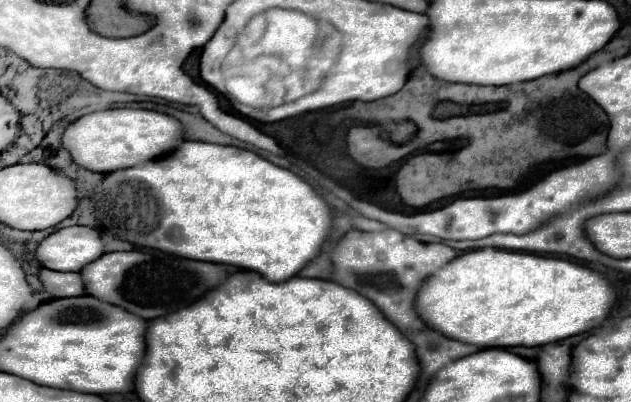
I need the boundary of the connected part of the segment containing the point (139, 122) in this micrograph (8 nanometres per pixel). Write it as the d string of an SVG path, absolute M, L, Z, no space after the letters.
M113 108L81 116L71 122L61 136L61 146L71 154L73 162L91 172L113 172L115 168L131 168L153 160L169 152L179 140L183 140L183 126L175 118L133 108Z

